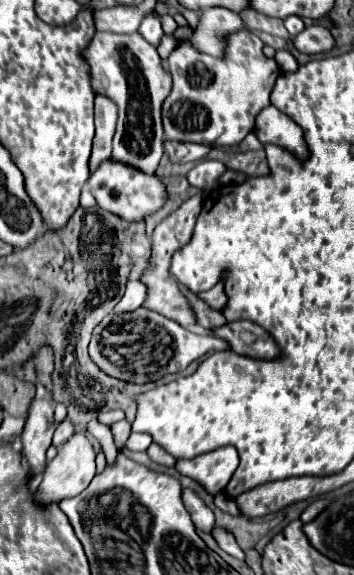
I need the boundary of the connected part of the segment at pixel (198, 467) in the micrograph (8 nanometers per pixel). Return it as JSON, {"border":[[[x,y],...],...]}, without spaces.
{"border":[[[232,446],[216,448],[204,456],[198,456],[196,460],[180,460],[176,462],[176,470],[182,476],[188,476],[202,484],[208,494],[224,492],[228,480],[232,478],[232,472],[238,464],[238,452]]]}

